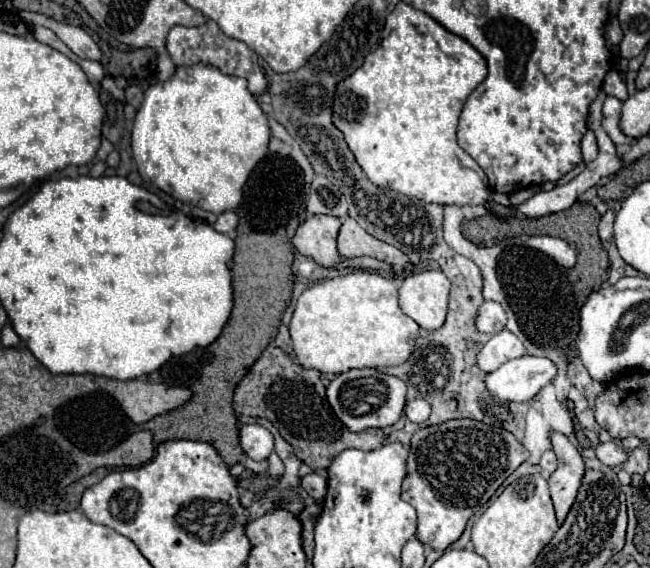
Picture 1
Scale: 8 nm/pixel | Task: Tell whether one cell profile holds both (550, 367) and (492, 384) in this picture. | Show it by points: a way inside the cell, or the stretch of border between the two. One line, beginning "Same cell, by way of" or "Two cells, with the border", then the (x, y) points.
Same cell, by way of (506, 376)

